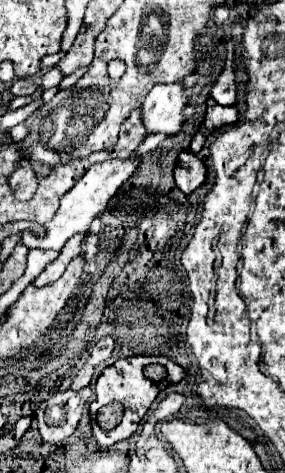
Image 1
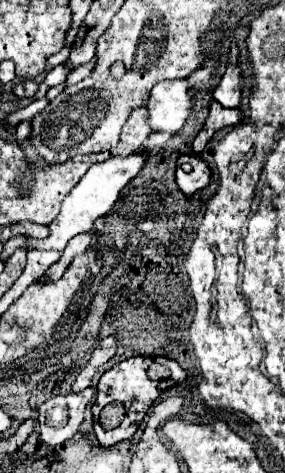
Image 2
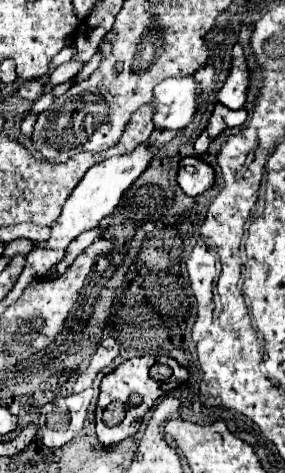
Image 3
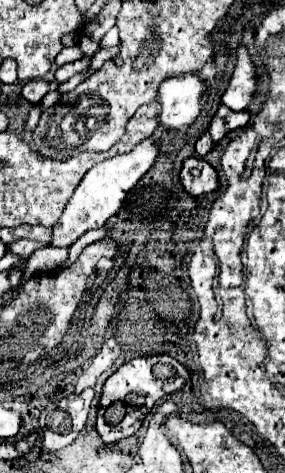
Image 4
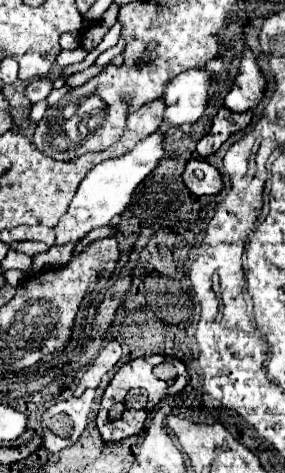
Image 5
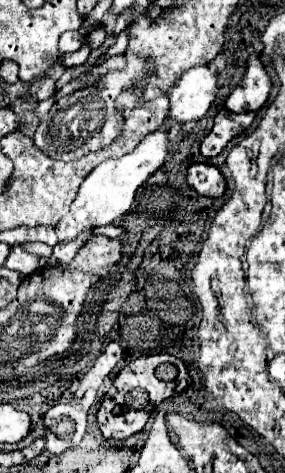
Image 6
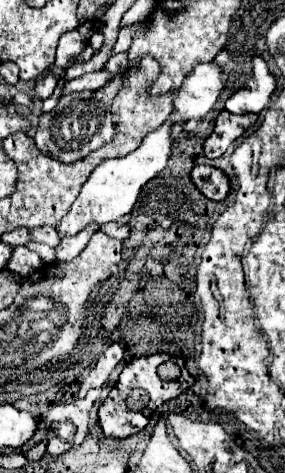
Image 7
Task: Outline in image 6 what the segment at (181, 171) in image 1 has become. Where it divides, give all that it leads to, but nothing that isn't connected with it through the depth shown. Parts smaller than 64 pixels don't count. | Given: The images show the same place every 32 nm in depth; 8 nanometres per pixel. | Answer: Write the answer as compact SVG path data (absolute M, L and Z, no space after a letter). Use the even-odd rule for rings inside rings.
M192 162L186 170L186 182L198 194L210 198L222 196L226 188L226 180L220 174L220 170L208 162Z

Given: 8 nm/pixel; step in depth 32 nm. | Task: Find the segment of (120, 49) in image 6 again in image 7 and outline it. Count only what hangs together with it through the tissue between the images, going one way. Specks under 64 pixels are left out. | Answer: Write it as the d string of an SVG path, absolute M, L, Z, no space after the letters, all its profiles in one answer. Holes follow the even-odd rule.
M134 24L134 26L126 26L126 28L122 28L122 30L120 30L116 44L113 47L113 55L128 50L128 46L130 46L130 42L132 42L132 34L134 34L138 28L140 28L140 26L138 26L138 24Z

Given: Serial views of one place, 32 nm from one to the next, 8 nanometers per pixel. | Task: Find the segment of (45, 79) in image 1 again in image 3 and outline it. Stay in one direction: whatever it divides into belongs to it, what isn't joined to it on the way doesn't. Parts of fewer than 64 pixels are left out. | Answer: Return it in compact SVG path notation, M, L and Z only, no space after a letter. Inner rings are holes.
M66 62L66 64L60 64L54 72L50 72L50 76L48 76L48 84L52 84L52 86L56 86L56 84L62 84L62 82L68 82L80 68L82 68L84 64L80 64L80 62Z

